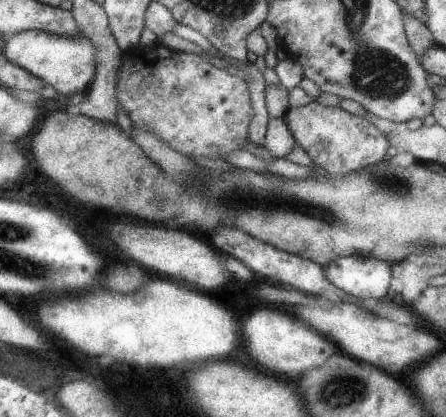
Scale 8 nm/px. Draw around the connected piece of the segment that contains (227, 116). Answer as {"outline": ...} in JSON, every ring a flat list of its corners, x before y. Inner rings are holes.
{"outline":[[159,41,148,48,129,49,116,95,134,125,153,131,183,155,224,160,249,143,255,107,247,81,213,67,203,55,175,51]]}

